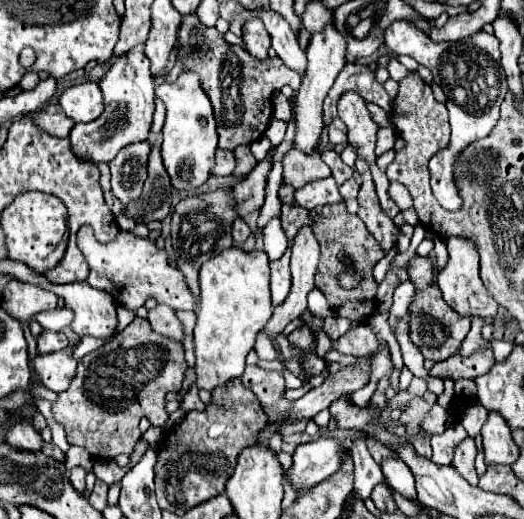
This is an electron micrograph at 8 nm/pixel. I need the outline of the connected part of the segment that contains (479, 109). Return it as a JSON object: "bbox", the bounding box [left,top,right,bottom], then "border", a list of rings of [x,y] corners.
{"bbox":[386,21,508,211],"border":[[[394,21],[386,33],[386,45],[396,55],[408,55],[416,59],[420,65],[428,67],[434,75],[434,83],[442,87],[446,93],[446,109],[450,115],[452,125],[452,139],[450,147],[442,149],[432,157],[430,161],[430,183],[434,197],[440,201],[440,205],[448,211],[460,209],[462,201],[456,191],[456,183],[452,177],[452,165],[456,163],[456,157],[468,147],[472,141],[486,137],[498,117],[500,117],[500,105],[508,93],[508,85],[504,85],[504,71],[500,69],[500,49],[494,35],[486,31],[478,31],[466,39],[452,41],[452,43],[434,43],[424,31],[416,29],[408,21]]]}

